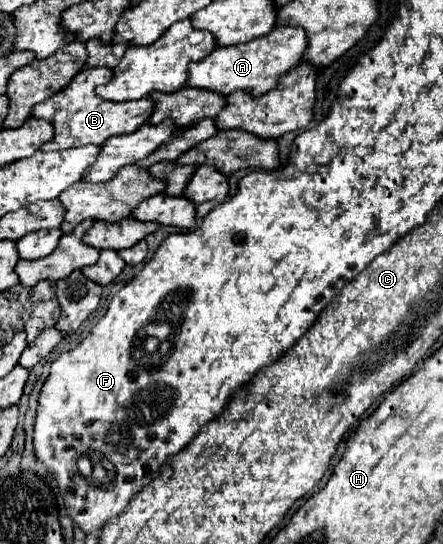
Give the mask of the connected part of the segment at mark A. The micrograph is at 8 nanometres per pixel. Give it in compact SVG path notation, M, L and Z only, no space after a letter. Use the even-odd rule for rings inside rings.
M273 27L269 35L257 37L243 45L217 47L205 59L189 65L187 87L209 89L219 95L229 95L233 91L247 91L259 97L275 87L279 77L291 67L301 63L301 53L307 47L307 37L301 27Z

